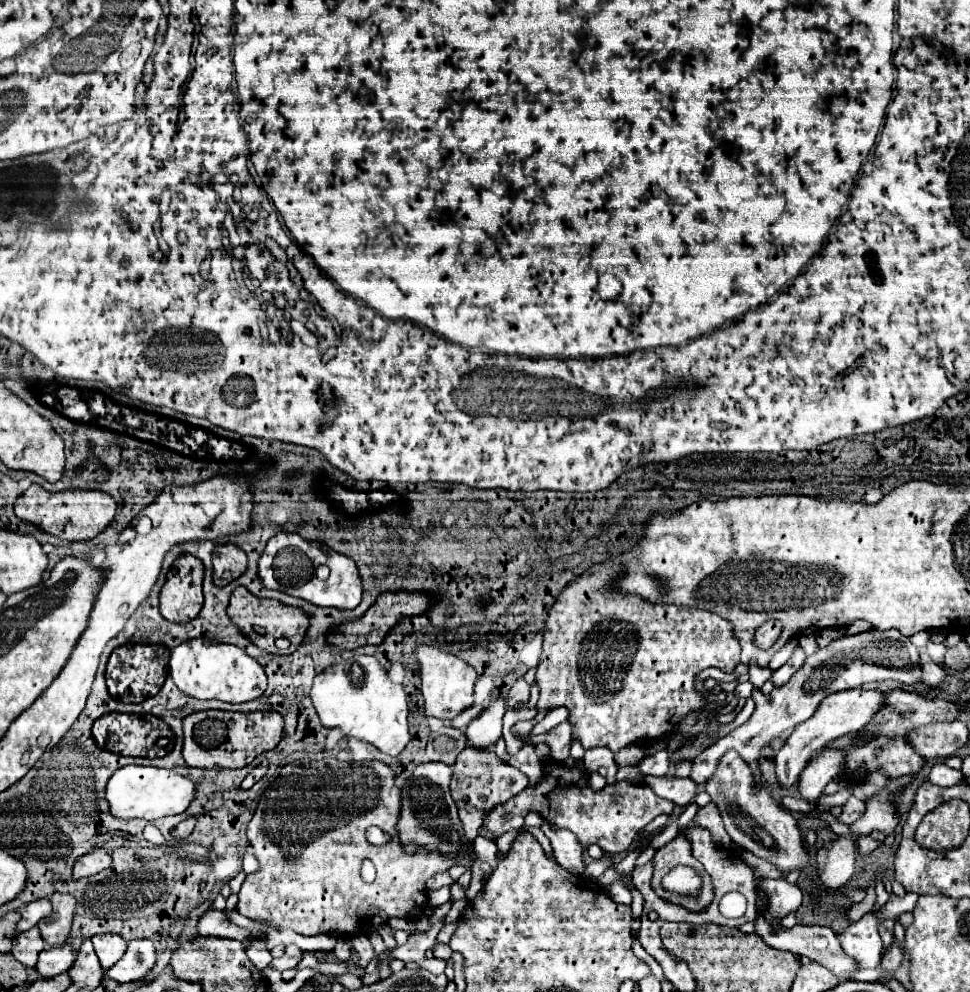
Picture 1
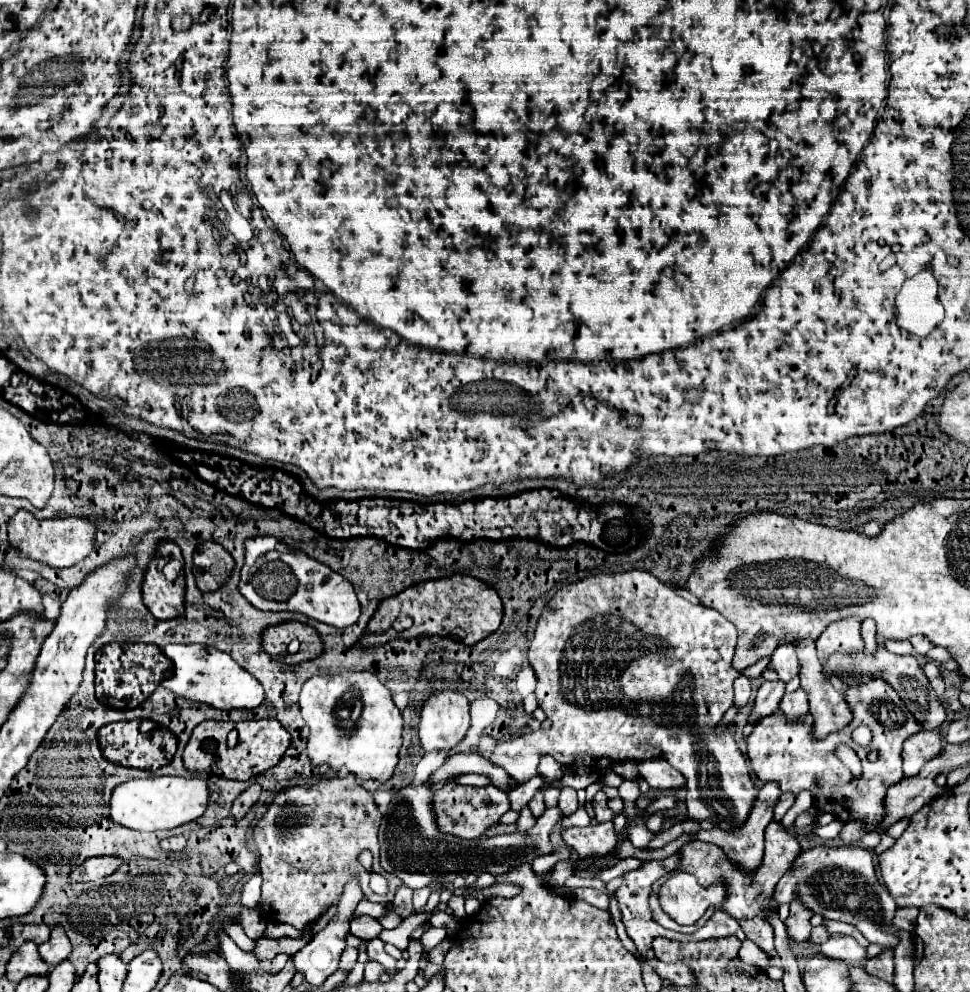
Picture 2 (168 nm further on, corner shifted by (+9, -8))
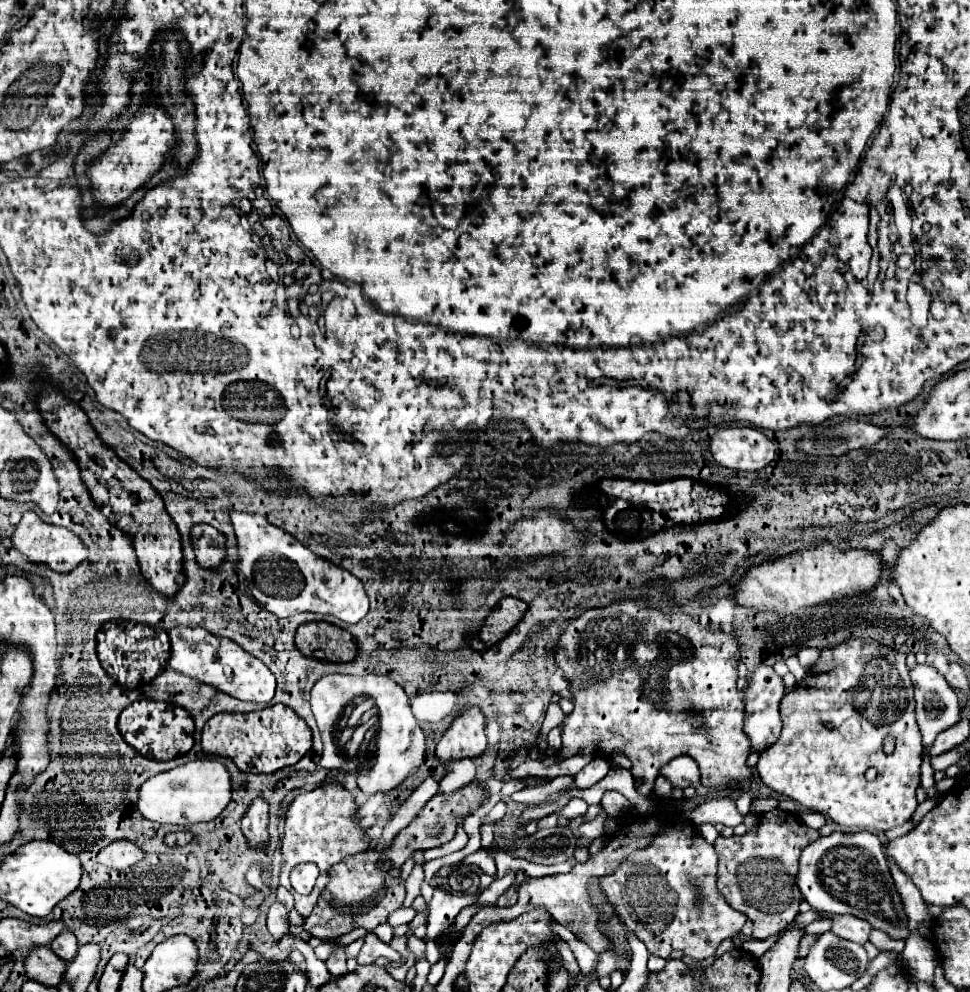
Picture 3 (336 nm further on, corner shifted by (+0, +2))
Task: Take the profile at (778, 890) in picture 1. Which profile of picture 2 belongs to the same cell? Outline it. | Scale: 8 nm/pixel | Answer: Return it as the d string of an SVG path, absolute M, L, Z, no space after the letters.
M862 843L806 847L804 853L794 859L792 869L780 879L774 895L778 903L790 903L794 897L824 919L852 923L870 943L880 943L882 947L894 951L900 941L900 937L896 937L898 927L894 925L894 899L878 881L872 853L864 849Z

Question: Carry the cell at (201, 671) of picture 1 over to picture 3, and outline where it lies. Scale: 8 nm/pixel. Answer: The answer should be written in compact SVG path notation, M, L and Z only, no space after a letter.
M175 627L169 631L171 641L171 663L169 667L191 677L199 679L235 699L241 701L263 701L269 703L275 695L275 677L273 673L253 655L243 651L237 643L225 637L215 637L213 633L201 627Z

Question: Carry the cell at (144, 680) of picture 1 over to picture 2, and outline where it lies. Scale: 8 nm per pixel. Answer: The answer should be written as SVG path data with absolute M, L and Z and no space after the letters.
M112 642L96 653L95 662L96 697L98 701L102 701L102 705L116 707L116 709L138 707L154 693L154 689L162 683L162 679L166 679L166 655L156 645Z

